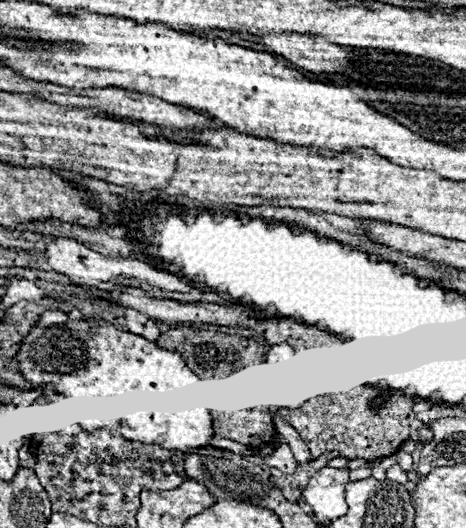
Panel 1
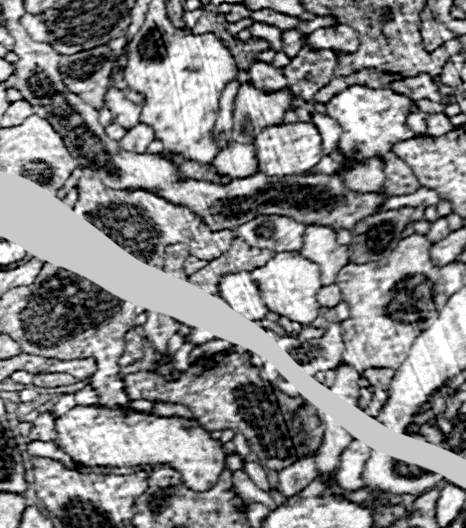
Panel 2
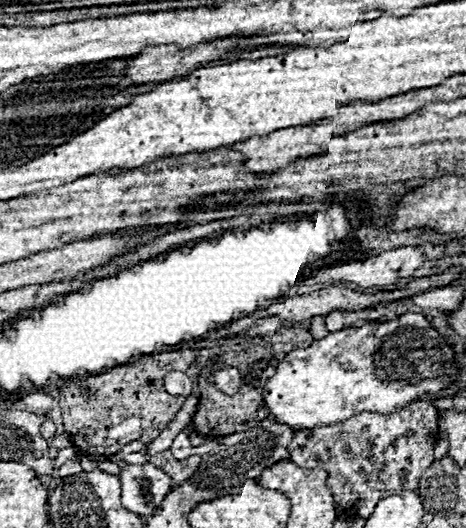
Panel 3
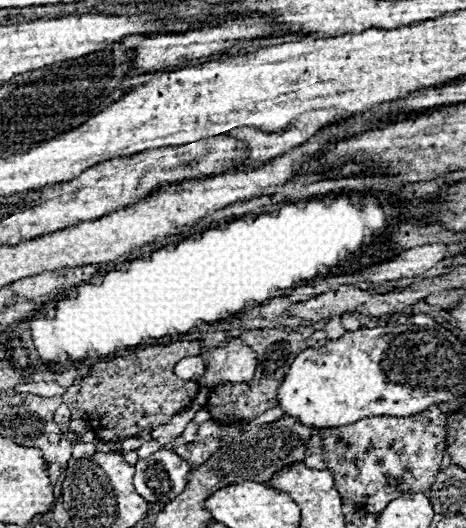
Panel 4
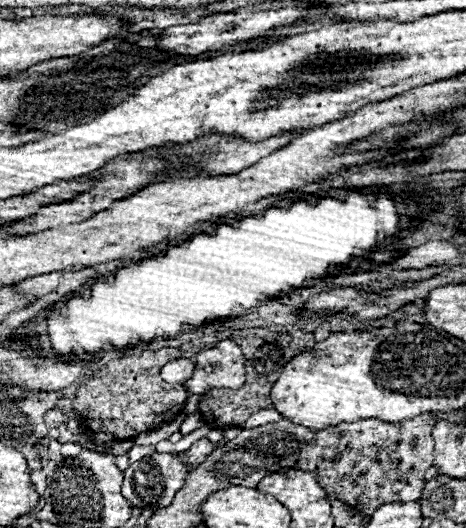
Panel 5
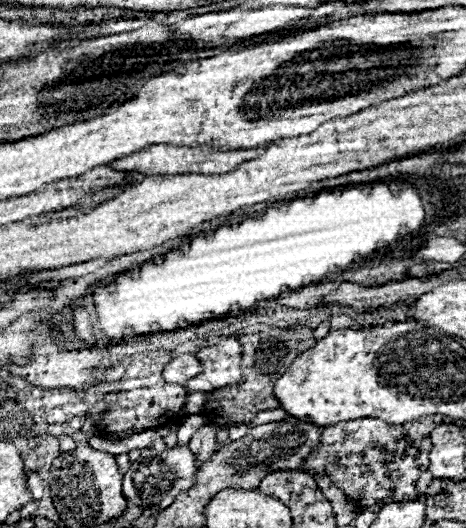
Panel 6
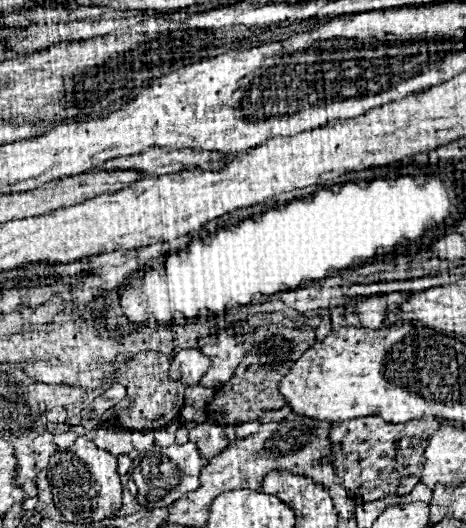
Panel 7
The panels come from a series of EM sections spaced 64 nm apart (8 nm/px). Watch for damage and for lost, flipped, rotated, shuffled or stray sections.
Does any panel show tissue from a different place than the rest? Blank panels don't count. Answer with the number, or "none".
2

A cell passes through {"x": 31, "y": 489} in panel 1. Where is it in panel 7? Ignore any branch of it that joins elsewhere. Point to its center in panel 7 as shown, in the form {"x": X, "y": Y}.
{"x": 465, "y": 502}

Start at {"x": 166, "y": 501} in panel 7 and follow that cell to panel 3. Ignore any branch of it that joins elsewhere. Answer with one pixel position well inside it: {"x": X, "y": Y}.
{"x": 144, "y": 487}

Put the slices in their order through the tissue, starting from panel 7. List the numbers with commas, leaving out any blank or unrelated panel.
7, 6, 5, 4, 3, 1

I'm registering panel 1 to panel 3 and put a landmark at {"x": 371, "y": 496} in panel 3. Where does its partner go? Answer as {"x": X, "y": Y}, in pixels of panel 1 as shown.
{"x": 99, "y": 515}

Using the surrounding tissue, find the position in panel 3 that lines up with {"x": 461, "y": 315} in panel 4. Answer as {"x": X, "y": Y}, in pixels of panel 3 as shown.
{"x": 452, "y": 312}

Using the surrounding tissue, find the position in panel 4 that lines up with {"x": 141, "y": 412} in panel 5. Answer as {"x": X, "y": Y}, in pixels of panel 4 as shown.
{"x": 152, "y": 407}

